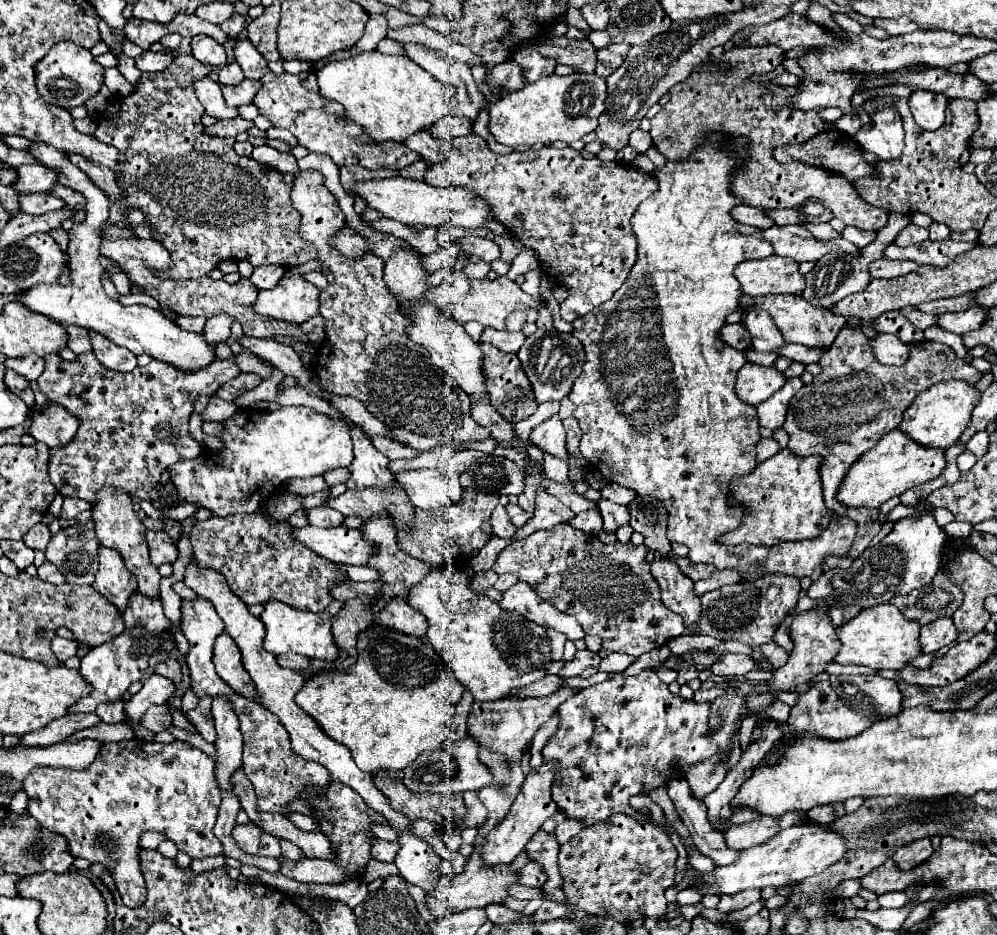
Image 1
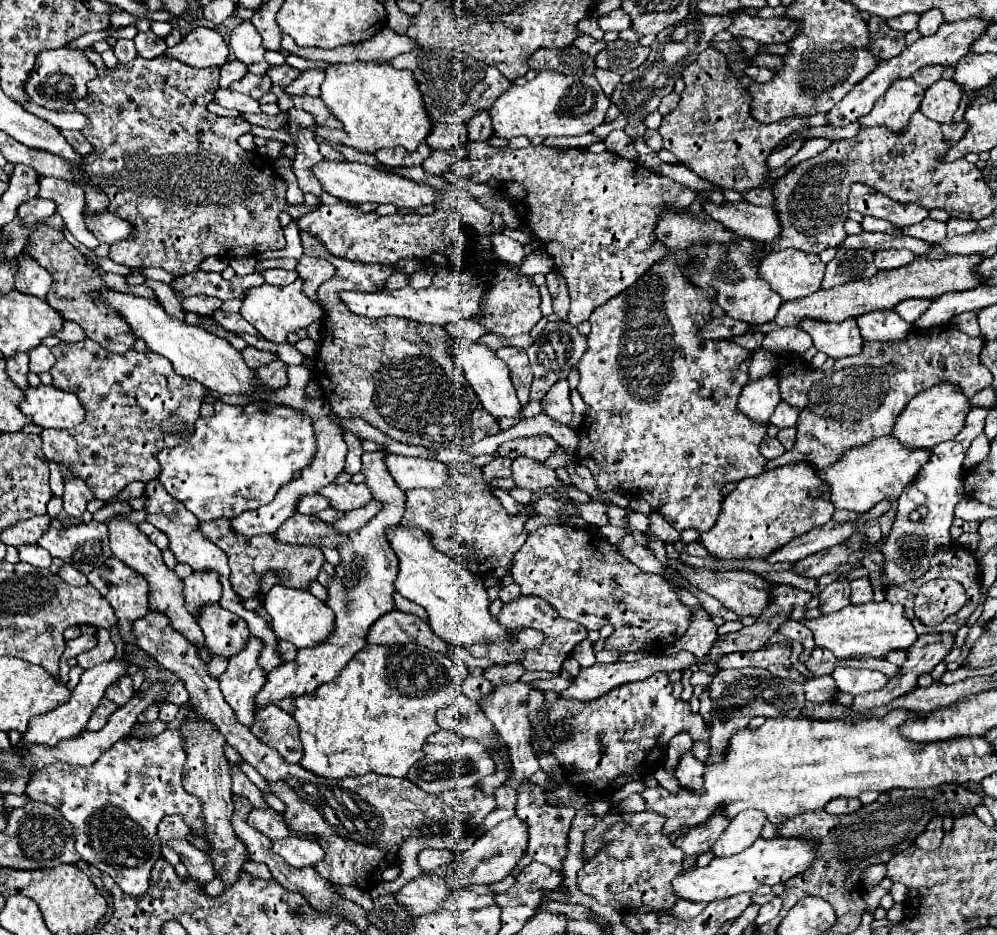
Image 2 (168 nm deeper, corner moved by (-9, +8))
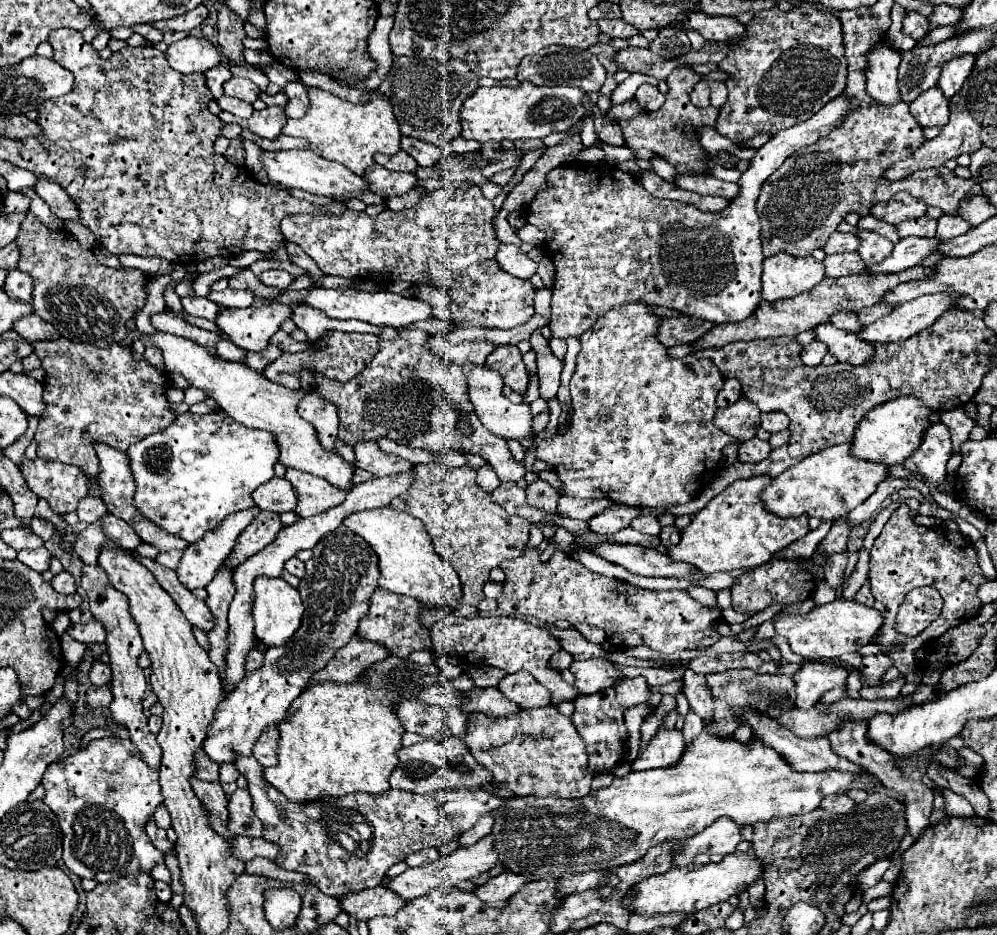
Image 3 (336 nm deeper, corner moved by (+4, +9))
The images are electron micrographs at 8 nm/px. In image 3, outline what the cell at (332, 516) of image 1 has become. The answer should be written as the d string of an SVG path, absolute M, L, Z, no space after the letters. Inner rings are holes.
M274 477L266 485L260 485L254 493L254 503L272 513L284 513L296 509L296 489L292 489L292 483L288 479Z

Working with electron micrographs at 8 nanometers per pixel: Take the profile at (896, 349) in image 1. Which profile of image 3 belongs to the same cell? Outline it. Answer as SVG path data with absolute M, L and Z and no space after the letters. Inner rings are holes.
M840 311L840 313L832 315L830 323L832 323L834 327L838 327L838 329L852 331L852 333L860 333L860 329L862 329L862 323L860 323L860 319L858 319L858 313L852 313L852 311L850 311L850 313L848 313L848 311Z

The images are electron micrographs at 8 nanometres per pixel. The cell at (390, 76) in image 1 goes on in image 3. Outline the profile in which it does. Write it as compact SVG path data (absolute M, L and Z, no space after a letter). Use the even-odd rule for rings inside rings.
M310 87L310 109L302 119L288 119L284 125L284 135L304 137L310 141L310 151L346 165L356 175L364 175L364 169L374 165L374 153L394 155L400 151L400 127L394 119L394 111L386 95L378 89L368 91L366 103L350 103L338 95L324 91L322 87Z

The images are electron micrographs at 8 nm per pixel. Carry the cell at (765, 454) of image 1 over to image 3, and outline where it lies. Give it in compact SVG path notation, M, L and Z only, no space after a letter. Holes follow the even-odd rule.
M758 437L754 439L748 439L748 441L742 441L740 443L740 449L738 449L738 459L742 463L756 463L756 461L762 461L770 455L770 445L768 441L762 441Z

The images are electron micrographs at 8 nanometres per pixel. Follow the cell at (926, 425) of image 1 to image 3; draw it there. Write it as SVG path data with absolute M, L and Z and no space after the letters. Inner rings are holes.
M898 397L884 405L878 405L856 427L852 441L852 455L864 461L880 461L886 465L902 463L908 455L912 455L914 449L920 447L924 429L932 425L930 421L932 413L934 411L928 409L918 397Z

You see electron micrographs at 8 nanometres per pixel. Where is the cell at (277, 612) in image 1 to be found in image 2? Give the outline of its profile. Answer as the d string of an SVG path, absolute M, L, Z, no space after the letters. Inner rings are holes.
M275 584L267 598L265 598L265 610L271 614L271 628L279 640L287 640L295 644L297 648L309 648L317 642L325 640L329 636L329 630L333 628L333 612L313 594L307 590L293 590L283 584Z

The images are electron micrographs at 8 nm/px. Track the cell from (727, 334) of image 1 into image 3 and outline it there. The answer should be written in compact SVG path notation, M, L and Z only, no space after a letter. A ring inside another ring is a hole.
M666 317L660 325L660 333L658 333L658 341L666 347L674 347L674 345L682 345L682 343L694 343L696 339L700 339L704 333L708 333L708 329L712 329L714 323L698 319L698 317Z

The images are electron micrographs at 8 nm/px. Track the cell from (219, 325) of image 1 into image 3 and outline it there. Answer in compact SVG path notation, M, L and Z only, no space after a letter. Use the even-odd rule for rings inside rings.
M232 289L212 291L208 295L208 299L218 303L224 309L230 309L230 307L250 307L252 305L252 293L248 293L248 291L232 291Z

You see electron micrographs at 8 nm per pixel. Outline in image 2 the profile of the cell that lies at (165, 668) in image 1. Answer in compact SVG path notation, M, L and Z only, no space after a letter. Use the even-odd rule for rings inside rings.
M171 688L165 700L171 702L171 704L175 704L175 706L183 706L189 700L189 694L187 694L185 688Z

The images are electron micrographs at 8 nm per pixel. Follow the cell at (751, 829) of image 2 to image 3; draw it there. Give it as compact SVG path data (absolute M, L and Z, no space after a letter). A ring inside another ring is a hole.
M720 817L710 827L706 827L702 833L686 839L684 851L682 851L682 847L676 849L676 855L674 855L676 867L690 865L694 855L698 855L698 853L708 853L708 855L732 853L736 849L736 845L740 843L740 839L742 839L740 825L736 825L730 817Z

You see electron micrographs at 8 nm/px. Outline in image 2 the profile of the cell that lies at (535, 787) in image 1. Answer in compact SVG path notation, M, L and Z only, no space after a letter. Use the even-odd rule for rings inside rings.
M513 816L509 820L503 820L501 824L497 824L495 828L491 828L489 832L485 832L481 838L477 838L477 842L461 852L461 854L455 854L455 860L459 862L461 866L461 872L457 870L451 870L447 872L443 878L447 882L449 888L467 888L471 884L491 884L491 882L499 882L503 880L505 876L511 874L513 866L525 856L527 852L527 826L521 826L519 818Z

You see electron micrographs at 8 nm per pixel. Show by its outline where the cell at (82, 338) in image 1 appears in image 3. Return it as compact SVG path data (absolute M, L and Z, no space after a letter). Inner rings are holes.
M26 315L26 317L22 317L14 325L14 331L20 333L30 343L34 343L34 341L56 341L60 337L60 333L56 331L56 327L52 327L48 321L40 319L38 315Z

